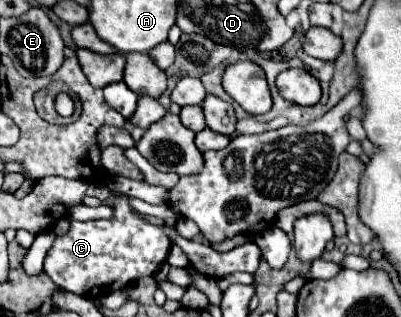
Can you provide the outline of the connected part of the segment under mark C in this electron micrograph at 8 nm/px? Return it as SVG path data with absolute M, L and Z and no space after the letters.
M114 193L114 203L110 207L114 209L110 219L70 221L70 229L54 239L44 259L44 271L60 289L76 295L90 295L94 289L114 285L114 291L118 291L130 281L154 275L158 267L166 263L170 239L162 227L142 219L128 203L128 195Z

